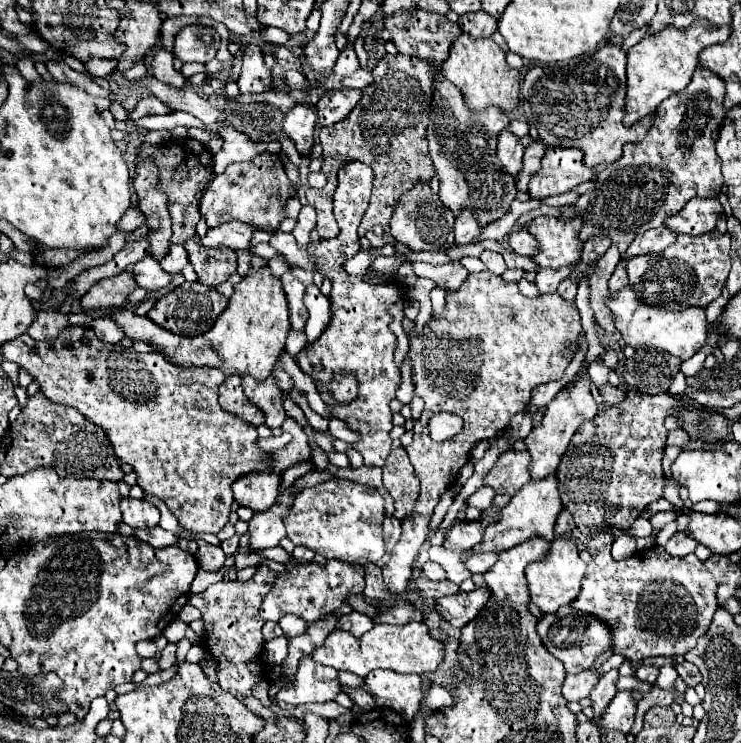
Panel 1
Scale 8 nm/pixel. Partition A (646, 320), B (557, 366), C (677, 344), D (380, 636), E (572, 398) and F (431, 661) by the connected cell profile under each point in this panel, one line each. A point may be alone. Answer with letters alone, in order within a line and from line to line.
A C
B
D F
E

